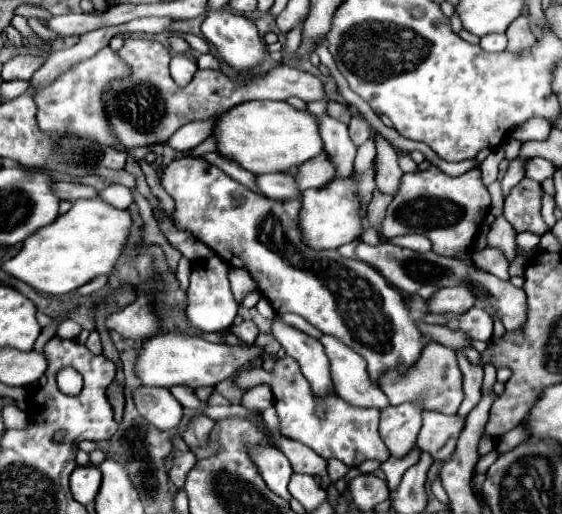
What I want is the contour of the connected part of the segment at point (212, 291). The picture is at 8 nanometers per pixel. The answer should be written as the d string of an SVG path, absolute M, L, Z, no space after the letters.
M219 256L191 264L191 276L189 276L191 284L187 290L187 298L189 298L187 316L191 324L203 332L221 332L229 328L233 324L233 318L237 316L239 304L231 294L227 272L229 272L229 266L223 260L219 260Z

